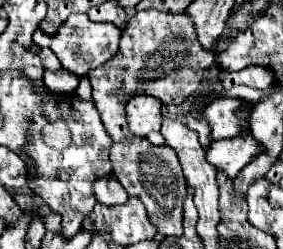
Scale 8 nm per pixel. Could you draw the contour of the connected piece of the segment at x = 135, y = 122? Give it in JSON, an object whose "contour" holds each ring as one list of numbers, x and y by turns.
{"contour":[[149,95,133,97,127,103,127,121,131,133,139,137,147,137,147,133,159,131,163,121,161,107,163,103,157,97,149,97]]}

